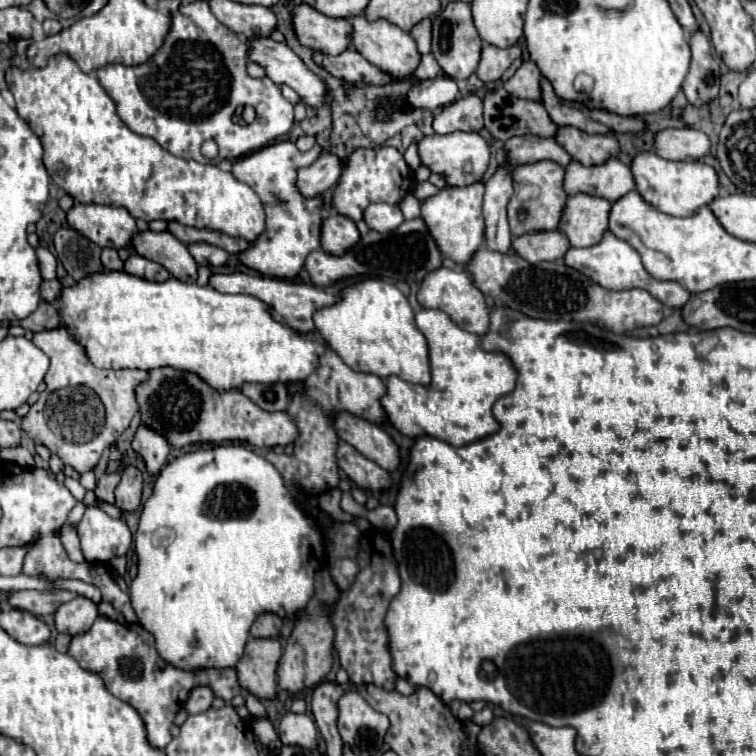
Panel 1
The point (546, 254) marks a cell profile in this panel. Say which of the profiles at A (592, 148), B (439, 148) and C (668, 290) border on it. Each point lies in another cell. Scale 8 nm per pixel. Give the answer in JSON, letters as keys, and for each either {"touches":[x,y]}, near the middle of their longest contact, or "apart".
{"A":"apart","B":"apart","C":{"touches":[565,252]}}

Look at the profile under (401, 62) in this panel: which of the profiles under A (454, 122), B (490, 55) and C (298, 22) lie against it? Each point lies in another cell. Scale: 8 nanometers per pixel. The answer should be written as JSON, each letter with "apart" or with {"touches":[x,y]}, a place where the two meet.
{"A":"apart","B":"apart","C":{"touches":[349,31]}}

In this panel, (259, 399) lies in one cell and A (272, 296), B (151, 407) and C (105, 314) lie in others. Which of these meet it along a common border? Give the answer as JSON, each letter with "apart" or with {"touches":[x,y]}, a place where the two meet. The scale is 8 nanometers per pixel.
{"A":"apart","B":{"touches":[259,406]},"C":{"touches":[263,382]}}

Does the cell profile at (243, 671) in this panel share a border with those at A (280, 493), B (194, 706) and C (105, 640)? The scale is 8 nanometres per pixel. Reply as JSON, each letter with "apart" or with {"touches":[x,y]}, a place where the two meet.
{"A":{"touches":[243,652]},"B":"apart","C":{"touches":[237,679]}}

